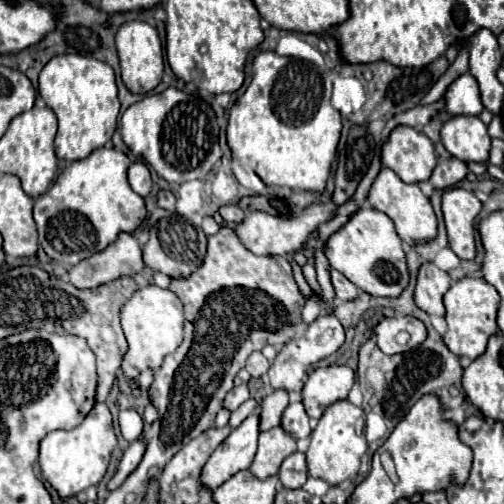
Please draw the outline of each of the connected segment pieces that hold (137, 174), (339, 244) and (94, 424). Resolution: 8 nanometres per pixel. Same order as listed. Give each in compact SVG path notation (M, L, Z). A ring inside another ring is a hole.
M136 161L136 163L130 165L130 169L128 169L128 181L130 181L130 187L132 187L138 195L142 195L142 197L146 197L146 195L152 191L150 169L148 169L148 165L142 163L142 161Z
M362 207L354 217L350 217L348 223L328 239L324 253L332 269L340 271L358 289L374 297L398 297L410 281L406 255L394 223L386 213L374 207Z
M96 403L86 415L84 423L70 431L52 431L40 443L40 469L42 477L58 491L60 497L74 497L90 485L98 485L104 477L112 451L116 447L116 433L112 415L104 403Z

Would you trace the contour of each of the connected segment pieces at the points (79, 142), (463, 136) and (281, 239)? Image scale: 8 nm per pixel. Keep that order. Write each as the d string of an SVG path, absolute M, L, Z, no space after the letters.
M76 53L52 57L40 73L38 89L40 97L58 117L58 133L54 141L58 159L80 161L112 139L116 131L120 101L114 69L108 63Z
M474 115L452 117L444 123L440 135L448 153L460 161L486 163L490 157L492 139L488 135L488 127L480 121L480 117Z
M332 201L328 203L312 203L306 209L302 209L300 215L270 215L264 211L252 211L240 225L236 225L236 235L240 237L240 241L244 243L246 249L250 249L256 255L286 255L286 253L294 253L298 249L302 249L302 245L306 243L306 239L310 237L312 231L318 229L318 225L322 225L324 221L332 219L338 211L338 205L334 205Z

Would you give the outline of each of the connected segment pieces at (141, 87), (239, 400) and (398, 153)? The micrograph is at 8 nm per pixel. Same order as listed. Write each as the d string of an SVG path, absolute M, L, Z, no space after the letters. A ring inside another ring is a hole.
M146 21L124 23L116 33L116 49L122 67L122 81L132 93L146 95L162 81L162 73L164 73L162 41L158 37L158 31L152 25L148 25Z
M242 383L240 387L232 387L232 391L230 391L230 393L226 395L226 399L224 399L224 407L230 409L230 411L234 411L234 409L238 409L248 397L250 397L250 391L248 391L248 385L246 385L246 383Z
M396 127L382 147L382 165L390 167L404 183L428 181L436 167L434 145L414 127Z

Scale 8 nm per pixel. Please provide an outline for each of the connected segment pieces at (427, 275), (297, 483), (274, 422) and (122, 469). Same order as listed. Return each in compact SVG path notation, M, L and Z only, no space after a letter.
M424 263L418 273L418 283L416 283L416 293L414 301L416 305L426 311L428 315L438 315L444 317L444 293L450 289L450 275L442 269L438 269L434 263Z
M292 453L290 457L284 459L280 473L278 473L282 485L286 489L300 489L306 479L308 479L308 469L306 469L306 455L302 453Z
M272 391L270 395L264 397L262 401L262 411L260 411L260 431L268 431L272 427L280 425L282 413L288 407L288 393L286 391Z
M142 439L130 443L130 447L128 447L128 449L124 451L124 455L122 455L122 461L120 461L120 465L118 465L116 475L114 475L114 477L110 479L110 483L108 483L108 489L120 487L120 485L126 481L126 477L138 467L138 463L142 461L144 453L146 453L146 443L144 443Z

